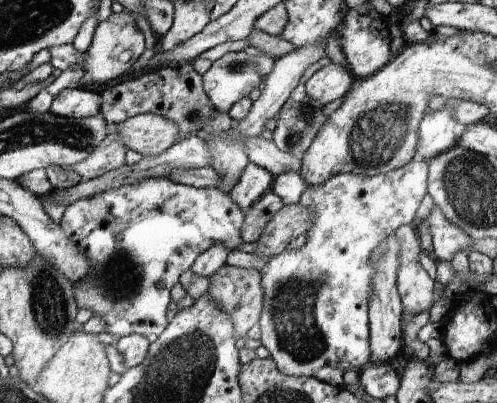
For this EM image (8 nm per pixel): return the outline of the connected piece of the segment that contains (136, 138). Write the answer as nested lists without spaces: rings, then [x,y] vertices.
[[[139,114],[124,120],[120,124],[106,123],[106,134],[118,134],[120,142],[127,149],[136,150],[142,157],[161,155],[173,147],[181,138],[181,129],[172,120],[166,120],[158,114]]]

